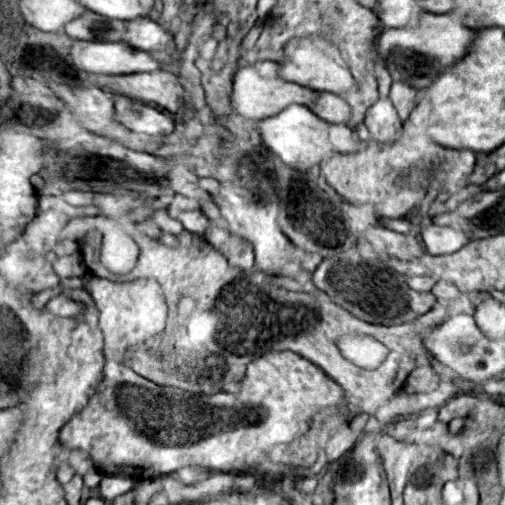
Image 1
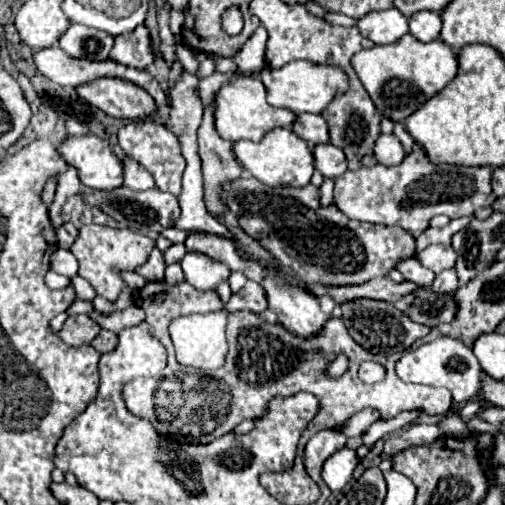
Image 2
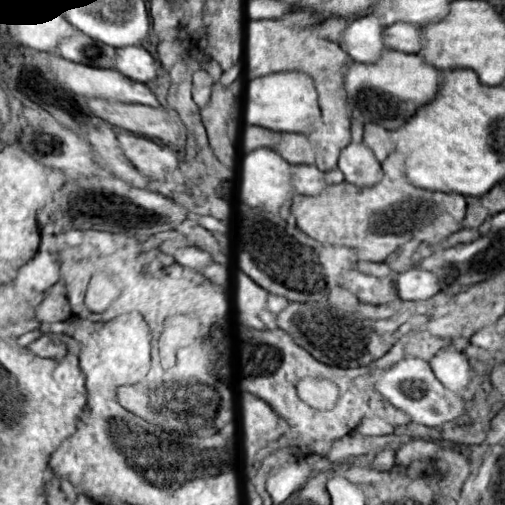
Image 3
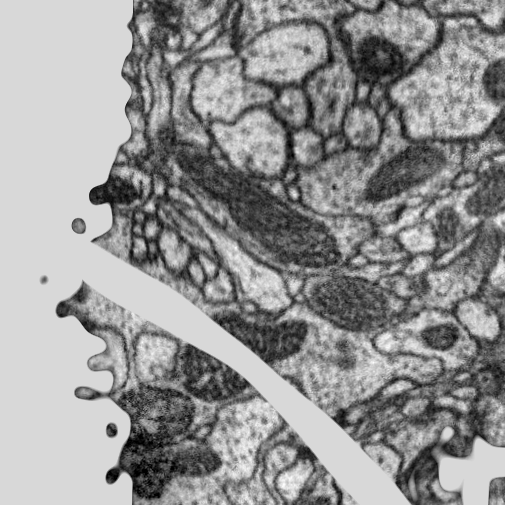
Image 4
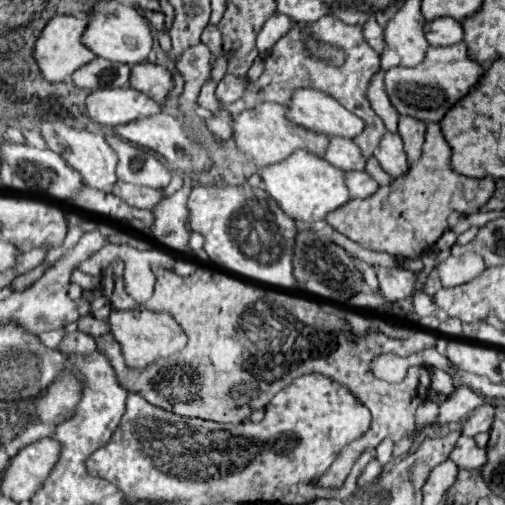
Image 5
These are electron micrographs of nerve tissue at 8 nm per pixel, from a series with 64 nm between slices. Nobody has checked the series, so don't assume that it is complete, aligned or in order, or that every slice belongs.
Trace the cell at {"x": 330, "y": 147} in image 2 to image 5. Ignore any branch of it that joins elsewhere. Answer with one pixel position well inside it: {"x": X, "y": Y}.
{"x": 361, "y": 185}

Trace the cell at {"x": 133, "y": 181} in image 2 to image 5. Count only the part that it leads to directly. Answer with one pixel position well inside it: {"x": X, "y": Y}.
{"x": 98, "y": 162}

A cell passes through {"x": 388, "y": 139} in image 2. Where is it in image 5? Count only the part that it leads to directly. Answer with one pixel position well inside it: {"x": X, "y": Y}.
{"x": 393, "y": 159}

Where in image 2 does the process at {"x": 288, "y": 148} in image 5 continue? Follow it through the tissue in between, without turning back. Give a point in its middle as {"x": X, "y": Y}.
{"x": 242, "y": 114}

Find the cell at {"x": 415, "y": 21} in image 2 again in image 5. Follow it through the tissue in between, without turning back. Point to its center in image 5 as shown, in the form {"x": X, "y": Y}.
{"x": 443, "y": 31}

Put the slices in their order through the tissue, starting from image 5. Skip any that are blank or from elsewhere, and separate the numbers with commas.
5, 1, 3, 4, 2

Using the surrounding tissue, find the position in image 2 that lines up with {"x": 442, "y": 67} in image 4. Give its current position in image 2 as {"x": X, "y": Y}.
{"x": 467, "y": 97}

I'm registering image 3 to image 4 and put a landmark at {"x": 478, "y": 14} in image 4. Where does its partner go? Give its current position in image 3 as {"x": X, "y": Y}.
{"x": 474, "y": 67}

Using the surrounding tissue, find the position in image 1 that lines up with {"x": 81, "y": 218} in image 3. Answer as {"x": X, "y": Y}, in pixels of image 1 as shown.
{"x": 77, "y": 182}

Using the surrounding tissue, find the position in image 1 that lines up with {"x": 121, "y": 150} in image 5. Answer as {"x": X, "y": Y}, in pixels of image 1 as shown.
{"x": 116, "y": 99}

